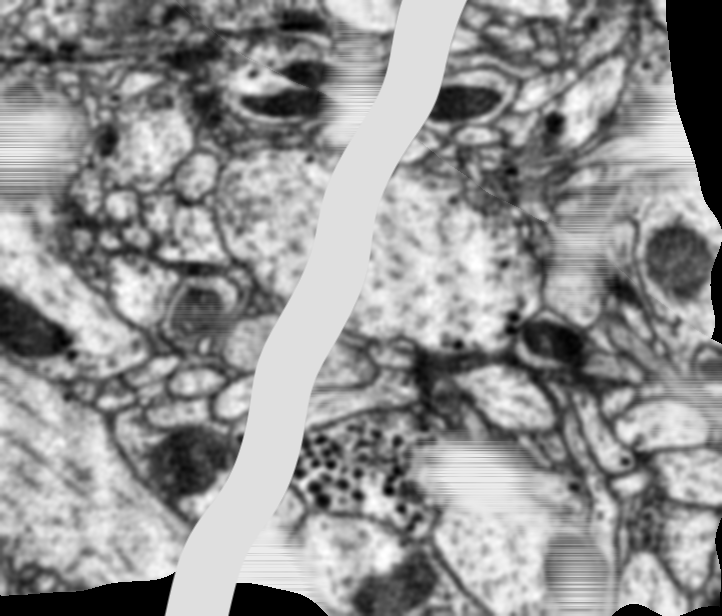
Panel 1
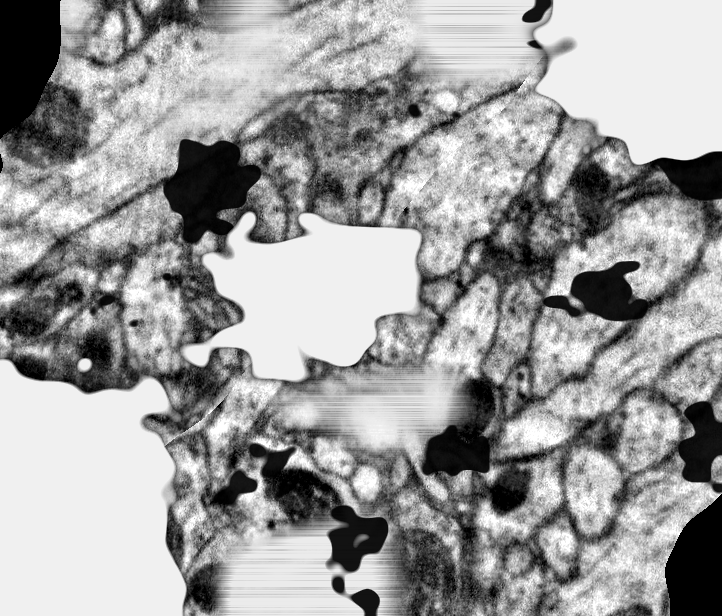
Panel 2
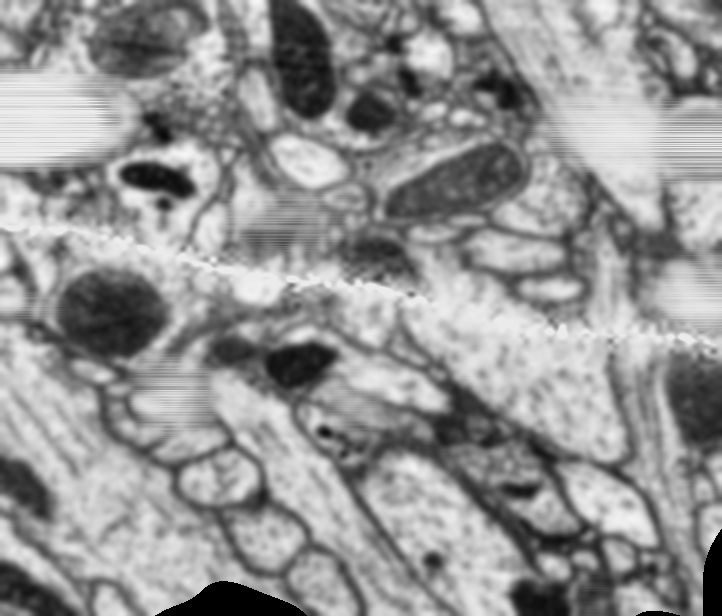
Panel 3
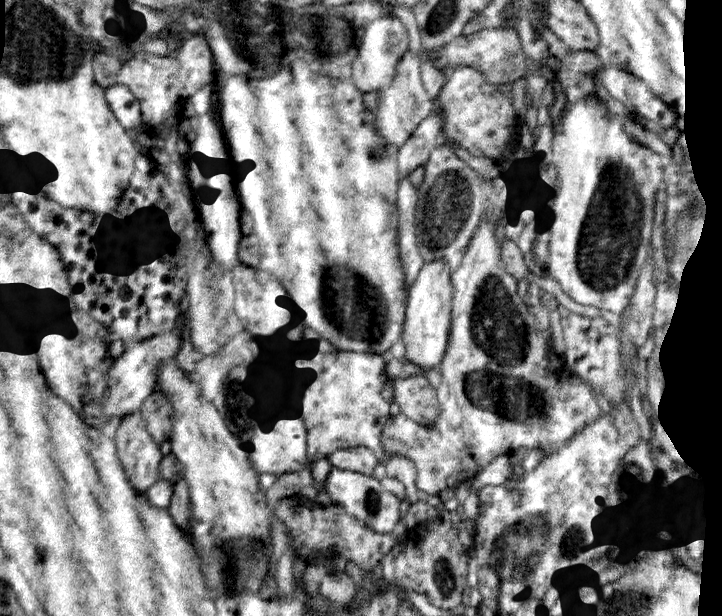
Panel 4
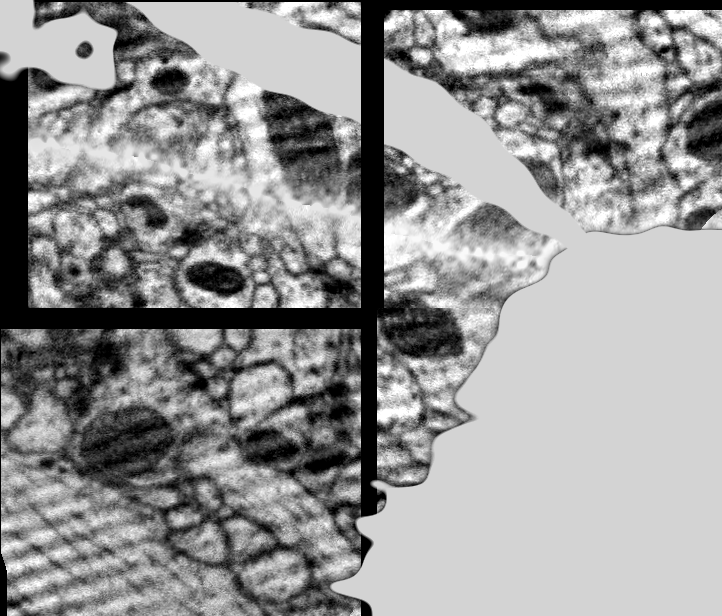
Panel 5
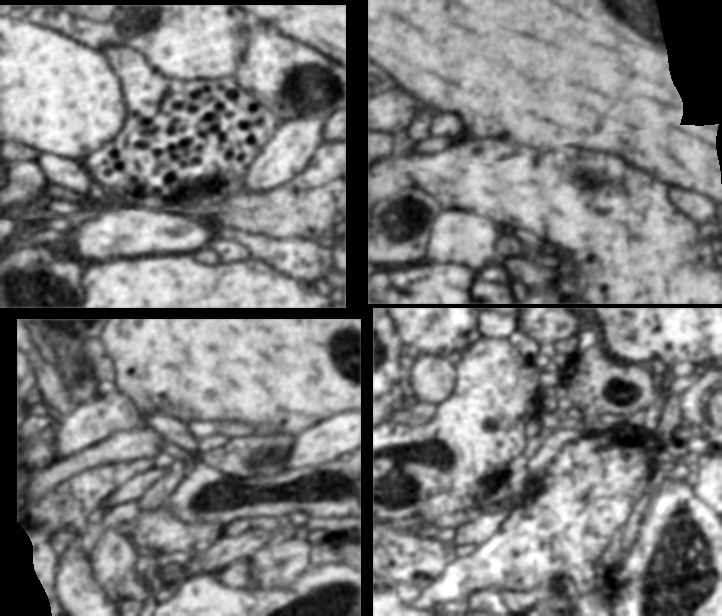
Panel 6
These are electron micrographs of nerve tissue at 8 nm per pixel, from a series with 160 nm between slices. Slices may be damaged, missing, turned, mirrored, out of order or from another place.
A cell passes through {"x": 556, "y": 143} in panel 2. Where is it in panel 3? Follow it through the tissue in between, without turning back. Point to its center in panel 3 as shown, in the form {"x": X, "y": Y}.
{"x": 615, "y": 508}

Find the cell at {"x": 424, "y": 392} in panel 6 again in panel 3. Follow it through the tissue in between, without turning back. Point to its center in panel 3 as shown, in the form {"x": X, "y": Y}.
{"x": 258, "y": 103}

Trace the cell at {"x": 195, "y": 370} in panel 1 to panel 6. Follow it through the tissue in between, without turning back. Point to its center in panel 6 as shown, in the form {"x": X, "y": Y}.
{"x": 329, "y": 163}

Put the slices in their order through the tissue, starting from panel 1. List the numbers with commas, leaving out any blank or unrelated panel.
1, 6, 4, 5, 3, 2

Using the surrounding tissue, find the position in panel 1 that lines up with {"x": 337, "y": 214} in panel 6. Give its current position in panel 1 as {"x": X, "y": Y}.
{"x": 220, "y": 344}

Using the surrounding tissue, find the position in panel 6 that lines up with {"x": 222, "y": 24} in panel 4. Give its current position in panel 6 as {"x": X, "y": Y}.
{"x": 14, "y": 261}

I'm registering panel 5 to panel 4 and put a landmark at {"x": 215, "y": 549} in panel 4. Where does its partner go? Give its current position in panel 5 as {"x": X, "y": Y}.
{"x": 140, "y": 460}

